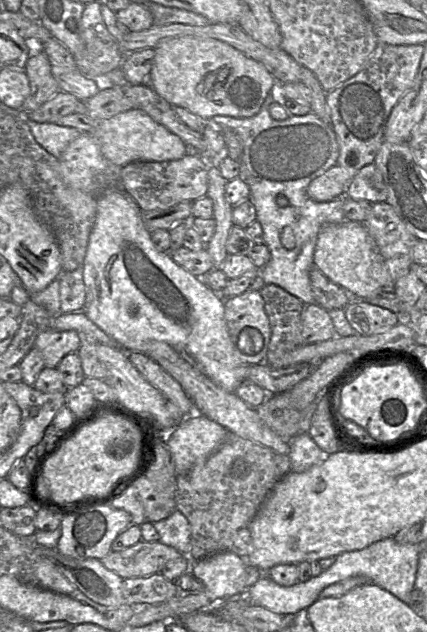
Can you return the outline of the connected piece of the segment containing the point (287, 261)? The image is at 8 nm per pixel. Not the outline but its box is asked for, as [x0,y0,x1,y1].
[204,90,346,305]

